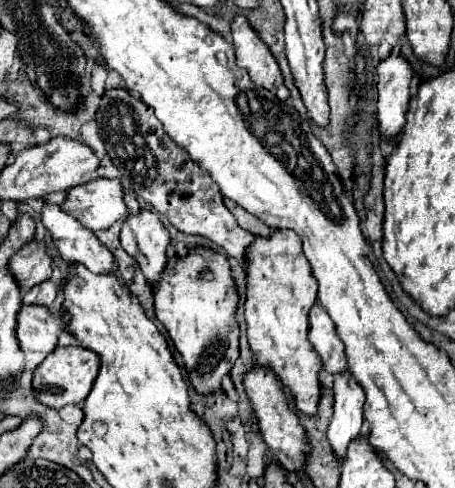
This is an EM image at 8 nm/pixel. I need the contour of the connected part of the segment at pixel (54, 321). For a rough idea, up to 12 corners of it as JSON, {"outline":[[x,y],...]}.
{"outline":[[26,305],[16,337],[26,369],[54,351],[66,329],[64,311]]}

